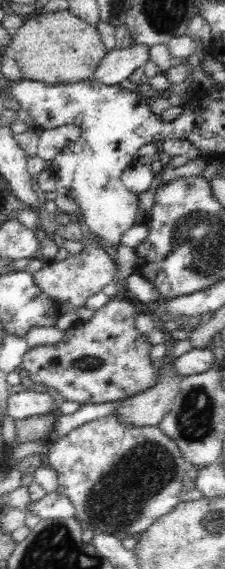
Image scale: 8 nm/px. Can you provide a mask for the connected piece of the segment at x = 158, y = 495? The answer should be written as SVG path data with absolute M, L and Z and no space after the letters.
M112 414L75 427L74 430L70 431L67 435L63 435L49 443L47 449L49 449L47 460L49 460L50 467L58 474L56 492L64 494L64 496L69 498L69 501L73 503L73 507L75 507L75 518L85 527L90 527L95 532L111 534L120 539L124 539L126 536L137 536L145 532L145 530L161 518L161 516L172 512L181 502L179 494L181 494L182 484L186 478L185 472L188 471L189 466L187 461L183 458L183 454L180 452L178 445L169 436L166 436L158 426L132 426L132 424L128 426L128 424L123 423L118 416L113 416Z

